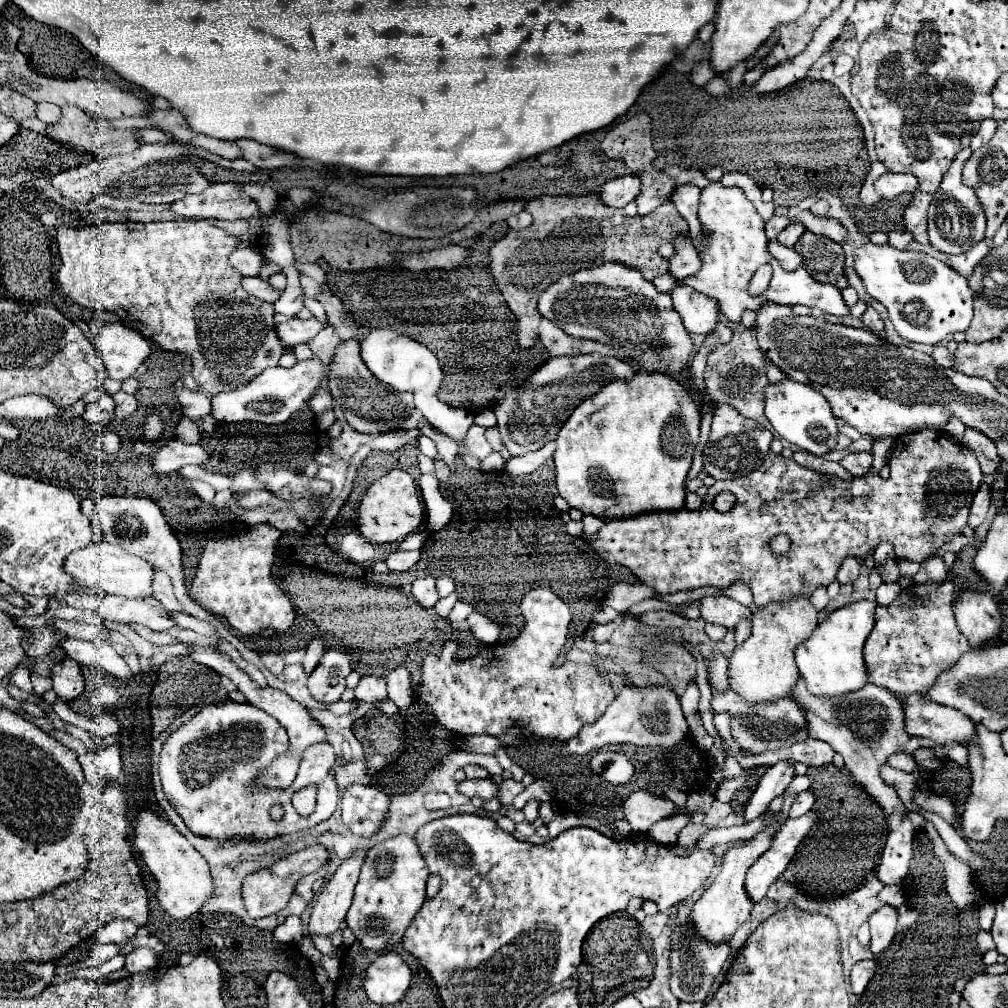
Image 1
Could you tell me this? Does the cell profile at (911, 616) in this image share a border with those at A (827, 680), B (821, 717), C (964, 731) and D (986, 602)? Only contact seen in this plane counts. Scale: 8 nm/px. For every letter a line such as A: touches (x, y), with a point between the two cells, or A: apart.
A: touches (864, 643)
B: touches (886, 688)
C: touches (909, 694)
D: touches (956, 622)

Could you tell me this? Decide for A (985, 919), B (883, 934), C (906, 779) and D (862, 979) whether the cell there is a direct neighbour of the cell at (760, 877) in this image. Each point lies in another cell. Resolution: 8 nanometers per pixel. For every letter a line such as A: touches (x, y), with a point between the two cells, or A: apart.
A: apart
B: apart
C: apart
D: apart

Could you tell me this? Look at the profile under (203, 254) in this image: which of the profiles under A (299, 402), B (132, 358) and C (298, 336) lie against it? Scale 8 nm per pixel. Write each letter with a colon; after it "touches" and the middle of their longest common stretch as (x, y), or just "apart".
A: touches (246, 383)
B: touches (136, 330)
C: touches (278, 337)

